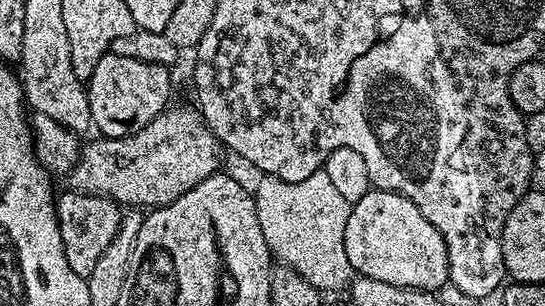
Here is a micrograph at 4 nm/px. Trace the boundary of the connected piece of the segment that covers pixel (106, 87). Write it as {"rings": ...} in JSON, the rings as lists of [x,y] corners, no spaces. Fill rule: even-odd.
{"rings":[[[106,53],[85,83],[92,126],[96,130],[99,128],[98,132],[105,137],[124,137],[141,131],[141,127],[168,108],[172,100],[171,72],[165,65],[141,63],[141,59],[125,59],[125,55]]]}

